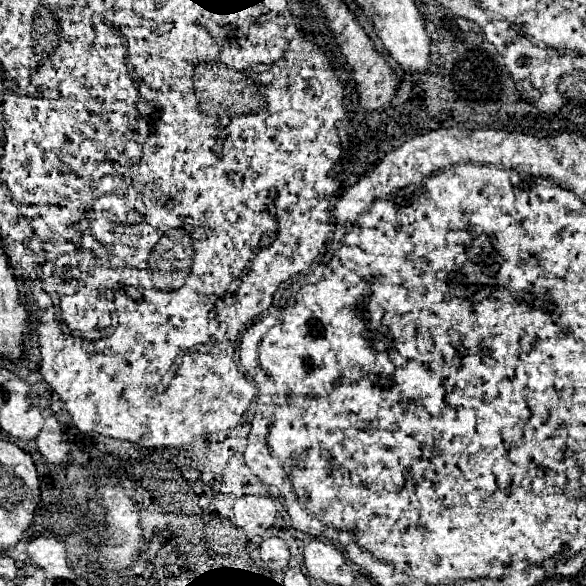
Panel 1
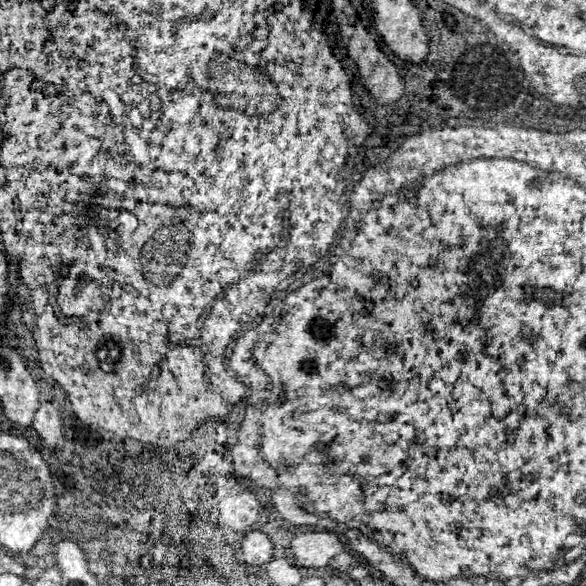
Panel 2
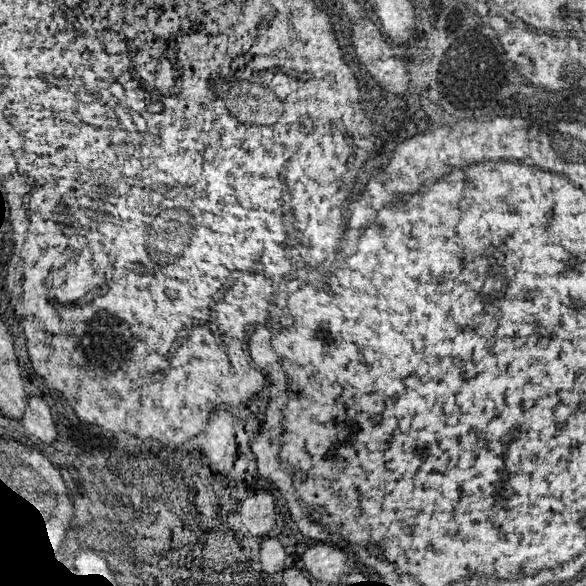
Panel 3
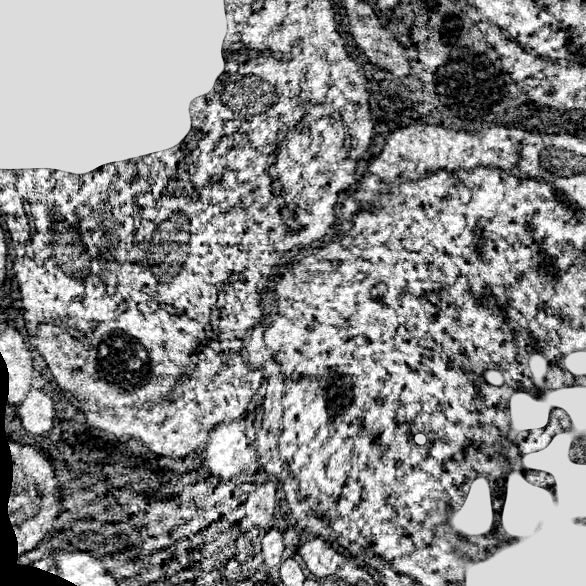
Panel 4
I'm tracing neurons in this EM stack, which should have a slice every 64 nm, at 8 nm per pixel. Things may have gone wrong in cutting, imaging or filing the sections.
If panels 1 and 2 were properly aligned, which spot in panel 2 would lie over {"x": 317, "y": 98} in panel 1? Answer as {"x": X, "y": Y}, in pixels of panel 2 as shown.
{"x": 319, "y": 97}

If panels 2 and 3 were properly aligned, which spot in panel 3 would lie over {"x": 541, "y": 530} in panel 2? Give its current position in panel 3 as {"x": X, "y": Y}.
{"x": 541, "y": 524}

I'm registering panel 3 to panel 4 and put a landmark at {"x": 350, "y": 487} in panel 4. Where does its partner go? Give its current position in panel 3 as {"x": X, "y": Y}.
{"x": 361, "y": 498}

